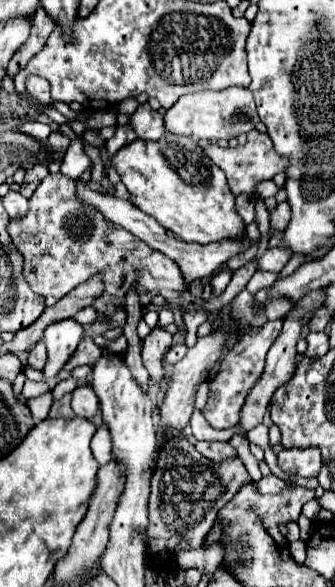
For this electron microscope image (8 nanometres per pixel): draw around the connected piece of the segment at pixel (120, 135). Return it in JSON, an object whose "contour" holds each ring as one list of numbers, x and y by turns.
{"contour":[[117,125,115,135,107,141,107,151,109,151,109,155,115,155,121,147,125,147,127,143,131,143,131,141,135,141,135,139,137,139,137,135,135,135,135,131,133,131,131,125]]}

